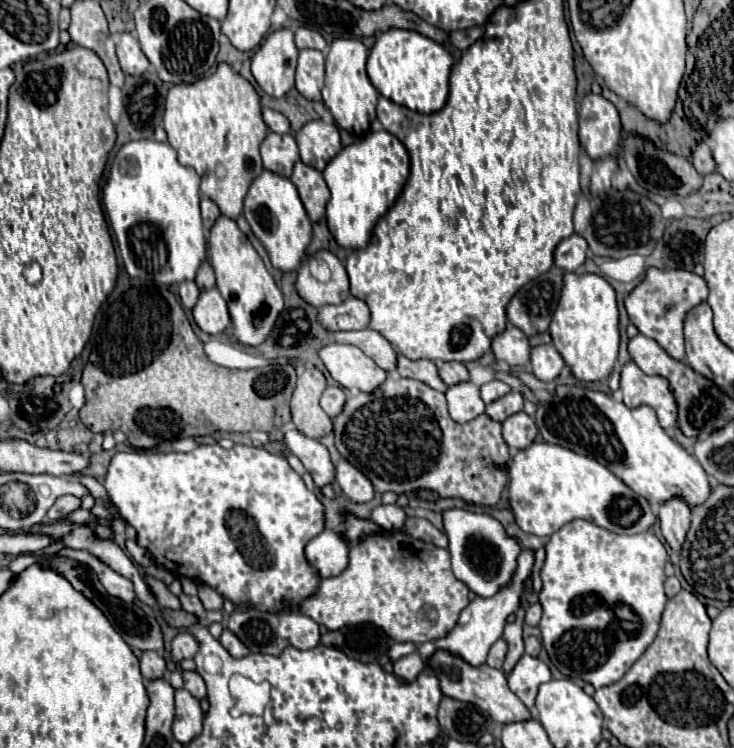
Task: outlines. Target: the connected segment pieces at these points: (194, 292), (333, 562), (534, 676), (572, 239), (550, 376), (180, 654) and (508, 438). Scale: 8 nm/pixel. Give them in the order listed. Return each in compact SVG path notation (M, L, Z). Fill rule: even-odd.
M183 282L179 284L179 296L181 296L181 304L185 308L193 308L197 304L199 298L199 288L195 282Z
M323 530L305 546L305 558L321 578L337 576L347 568L349 546L333 530Z
M523 654L521 660L515 664L515 668L509 672L507 680L509 680L509 688L531 710L535 706L537 688L539 688L539 684L551 680L551 670L539 658Z
M573 234L557 244L553 254L555 266L561 268L563 272L573 272L585 262L585 252L587 252L587 242L579 234Z
M541 344L531 350L531 366L533 366L533 374L539 380L549 382L559 376L561 368L565 364L563 364L563 358L559 356L559 352L551 344Z
M189 632L177 634L175 640L173 640L173 644L171 644L171 656L173 656L175 662L179 662L183 658L193 658L197 654L197 650L199 650L197 640Z
M517 412L503 422L503 438L509 444L509 448L515 450L527 448L533 444L535 436L537 436L535 422L525 412Z

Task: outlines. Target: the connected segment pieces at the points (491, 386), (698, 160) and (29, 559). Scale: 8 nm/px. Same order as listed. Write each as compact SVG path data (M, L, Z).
M491 380L491 382L487 382L487 384L481 386L481 398L483 398L485 404L489 404L489 402L501 398L501 396L505 396L507 392L511 392L511 388L505 382L501 382L501 380Z
M701 142L697 148L695 148L695 152L693 152L693 166L697 168L697 172L699 174L711 174L713 170L715 170L715 162L713 162L713 154L711 154L711 148L705 144L705 142Z
M25 554L20 555L13 559L11 563L8 565L8 569L12 572L19 573L25 570L25 568L29 567L31 564L35 563L38 558L45 558L47 560L51 560L49 555L33 555L33 554Z

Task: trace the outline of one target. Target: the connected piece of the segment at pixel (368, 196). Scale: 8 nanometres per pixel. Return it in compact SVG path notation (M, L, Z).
M387 130L369 132L333 156L323 170L323 178L331 190L327 202L327 226L335 242L343 248L365 248L373 224L393 206L409 178L409 154Z

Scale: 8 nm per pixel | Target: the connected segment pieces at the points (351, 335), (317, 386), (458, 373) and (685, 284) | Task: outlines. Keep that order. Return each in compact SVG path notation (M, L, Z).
M365 328L365 330L359 330L359 332L331 332L331 334L333 334L337 344L359 346L383 370L387 370L387 372L395 370L397 354L395 354L393 346L379 332L375 332L371 328Z
M307 368L299 376L297 388L291 398L293 424L297 426L299 432L315 440L333 432L333 422L319 404L325 388L327 388L327 380L323 372L317 368Z
M443 362L443 364L439 364L439 374L441 374L441 380L447 386L469 380L469 372L461 362Z
M649 268L645 278L625 296L623 304L629 322L635 324L643 336L653 338L671 358L685 362L683 322L689 310L707 300L707 294L709 294L707 282L695 272L675 268Z

